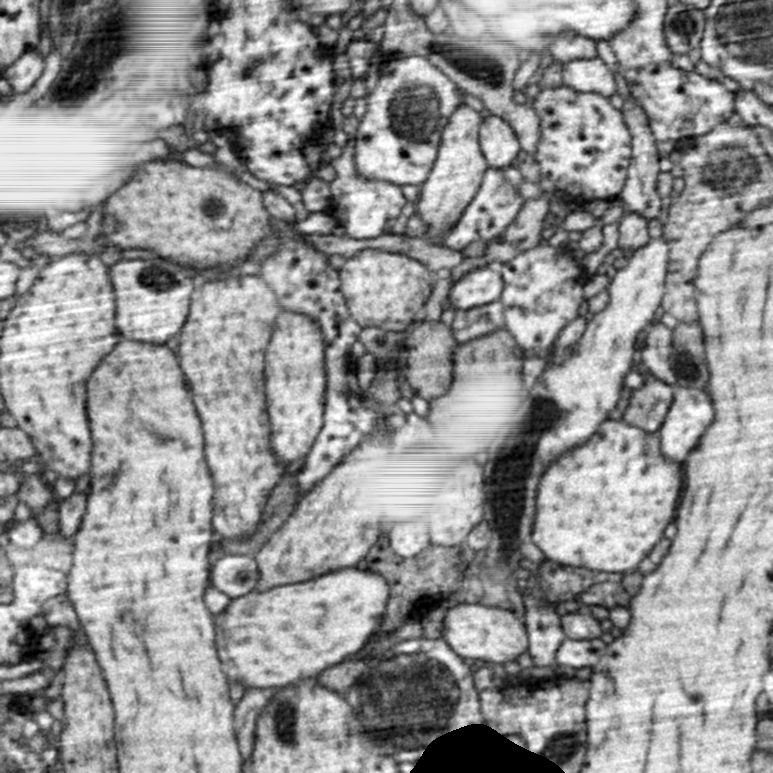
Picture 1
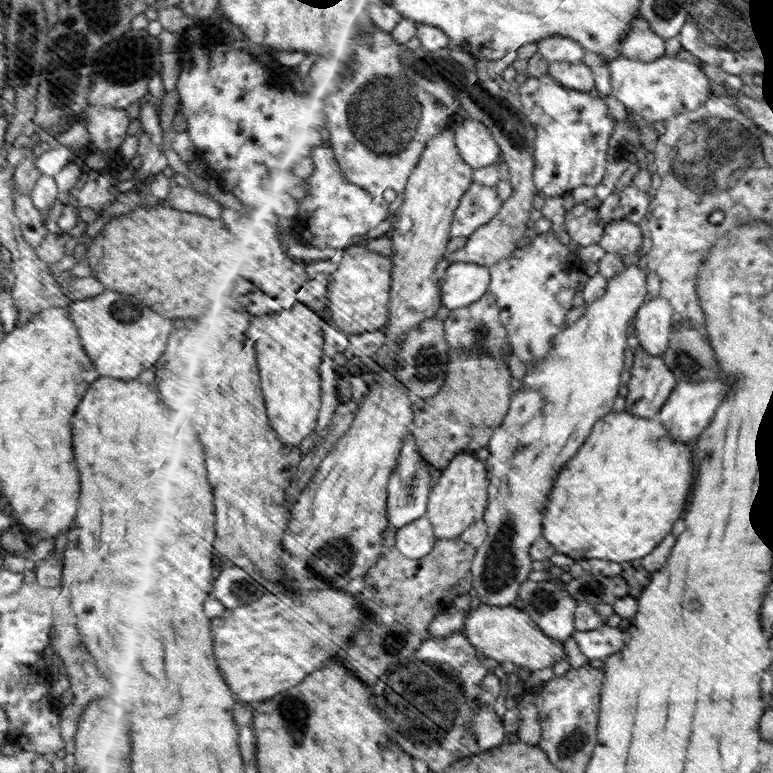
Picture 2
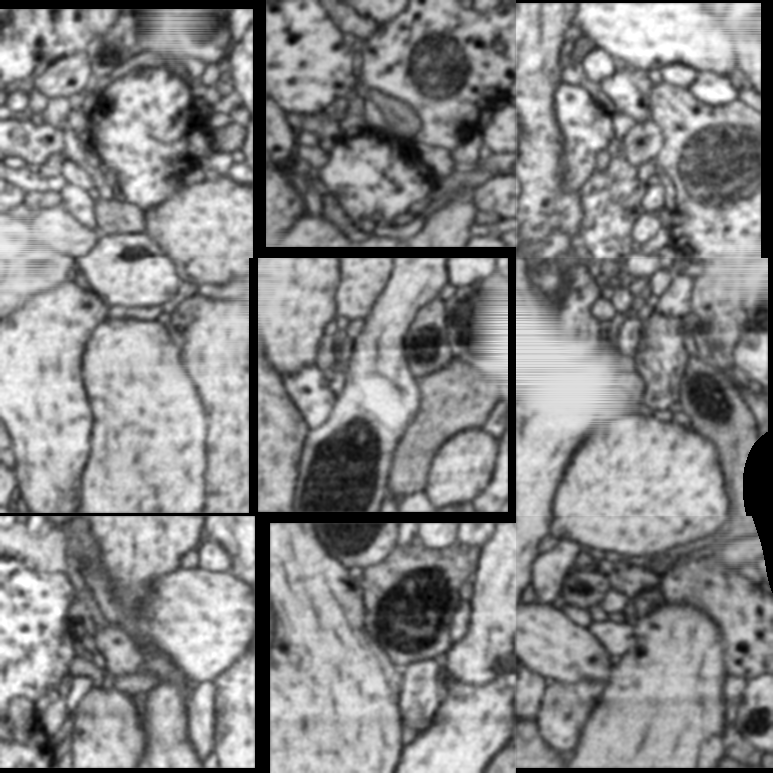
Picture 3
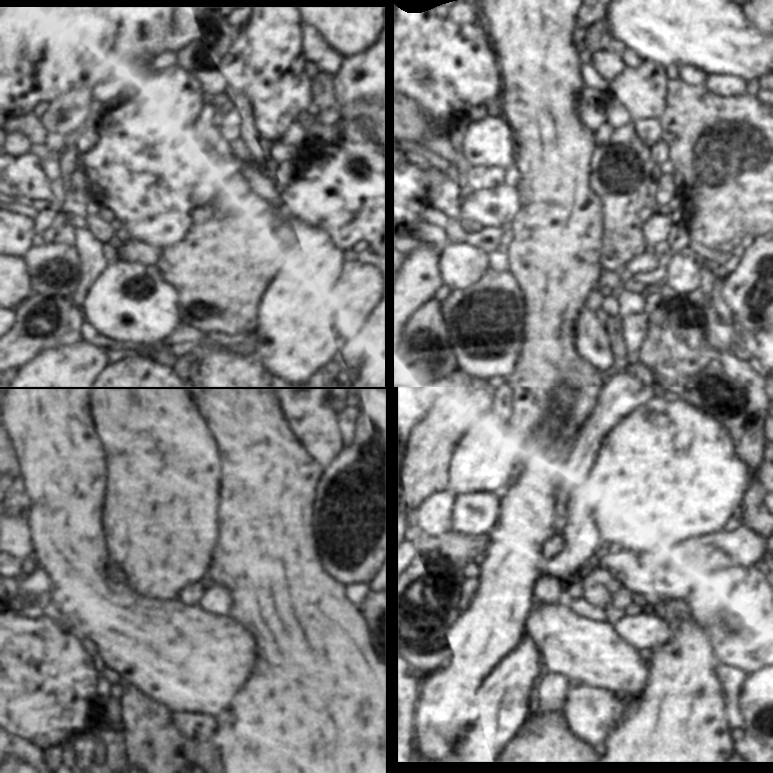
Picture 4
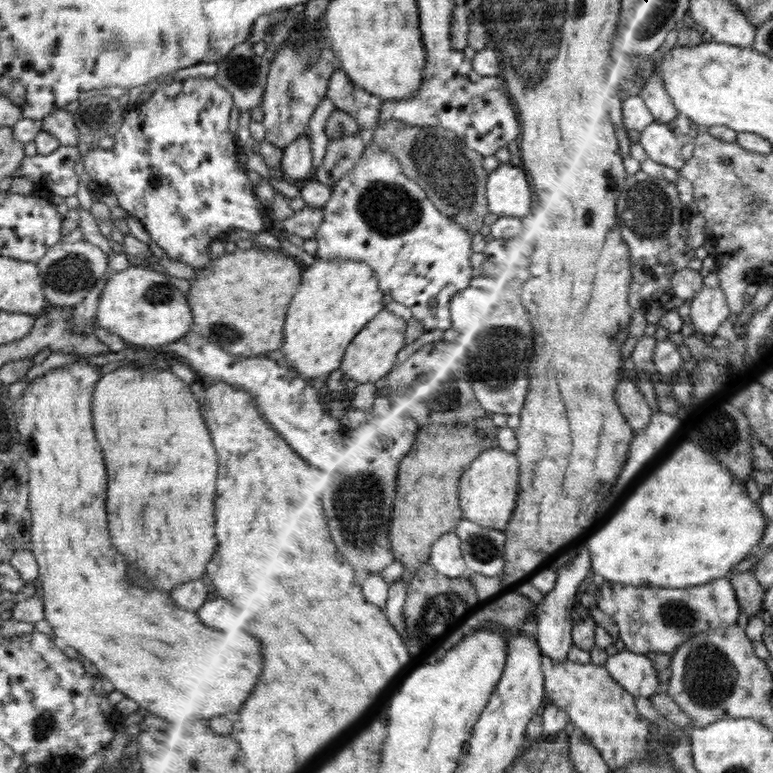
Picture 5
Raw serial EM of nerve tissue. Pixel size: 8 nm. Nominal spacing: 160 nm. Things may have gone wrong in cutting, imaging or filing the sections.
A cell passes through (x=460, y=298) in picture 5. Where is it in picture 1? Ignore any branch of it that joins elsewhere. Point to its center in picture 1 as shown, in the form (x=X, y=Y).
(x=480, y=287)

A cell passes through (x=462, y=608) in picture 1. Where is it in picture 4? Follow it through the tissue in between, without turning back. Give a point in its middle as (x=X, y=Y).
(x=586, y=650)

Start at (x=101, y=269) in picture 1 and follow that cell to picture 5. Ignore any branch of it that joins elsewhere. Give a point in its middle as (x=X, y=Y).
(x=164, y=658)

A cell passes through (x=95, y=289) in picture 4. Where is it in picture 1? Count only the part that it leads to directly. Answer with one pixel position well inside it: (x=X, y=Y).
(x=153, y=296)

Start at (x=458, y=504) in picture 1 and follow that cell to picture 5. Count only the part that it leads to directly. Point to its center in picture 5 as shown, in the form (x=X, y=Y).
(x=488, y=493)

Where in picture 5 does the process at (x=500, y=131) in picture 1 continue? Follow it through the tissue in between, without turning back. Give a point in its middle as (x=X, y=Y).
(x=509, y=195)

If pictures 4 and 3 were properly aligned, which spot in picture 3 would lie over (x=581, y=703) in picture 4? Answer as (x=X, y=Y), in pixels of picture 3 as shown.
(x=566, y=706)

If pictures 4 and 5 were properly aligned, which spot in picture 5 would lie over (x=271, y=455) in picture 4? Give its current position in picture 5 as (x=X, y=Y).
(x=271, y=462)

